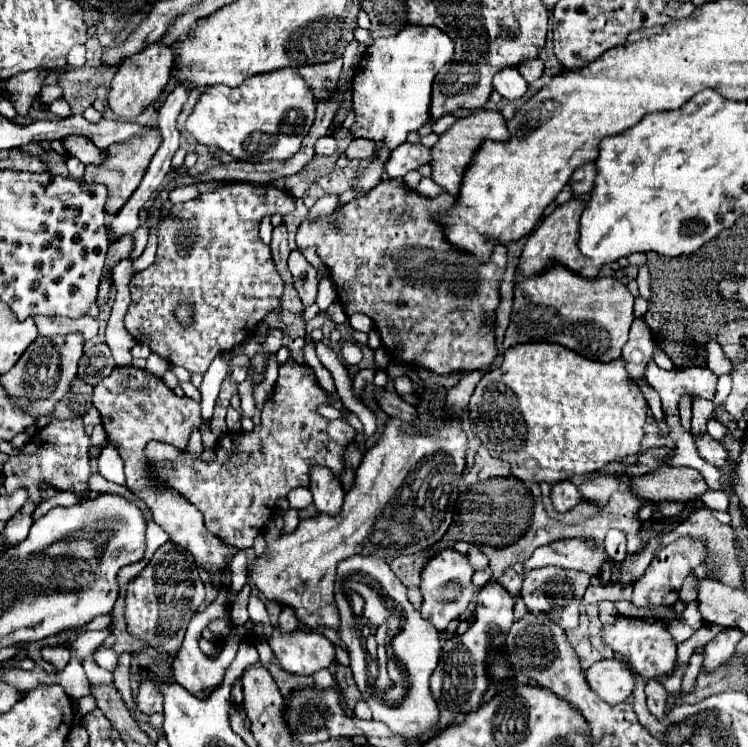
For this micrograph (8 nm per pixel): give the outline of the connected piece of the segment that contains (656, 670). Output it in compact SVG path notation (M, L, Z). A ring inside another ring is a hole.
M616 616L616 622L610 626L604 626L604 640L606 644L626 656L634 668L638 670L638 674L646 680L656 680L662 678L666 674L670 674L674 670L676 664L676 642L672 640L666 624L662 620L654 622L654 624L646 624L642 618L624 618L624 616Z

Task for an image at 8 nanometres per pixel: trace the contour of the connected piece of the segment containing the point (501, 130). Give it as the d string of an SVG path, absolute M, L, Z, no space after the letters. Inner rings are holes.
M480 110L474 112L466 118L460 118L454 122L452 128L448 128L444 134L440 134L438 142L432 146L432 180L440 184L444 190L448 190L452 196L458 196L460 190L460 180L470 164L470 158L474 152L480 148L484 140L508 140L508 128L506 128L506 118L496 112L496 110Z

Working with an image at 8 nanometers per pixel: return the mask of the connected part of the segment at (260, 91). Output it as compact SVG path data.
M296 68L272 70L244 80L242 86L208 86L194 112L186 120L186 130L200 142L228 152L244 162L288 160L300 150L302 138L314 124L316 100Z

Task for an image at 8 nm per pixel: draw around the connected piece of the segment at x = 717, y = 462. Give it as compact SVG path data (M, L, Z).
M702 434L696 438L696 448L706 462L710 462L718 468L722 468L726 464L726 450L722 448L720 442L712 440L708 434Z

